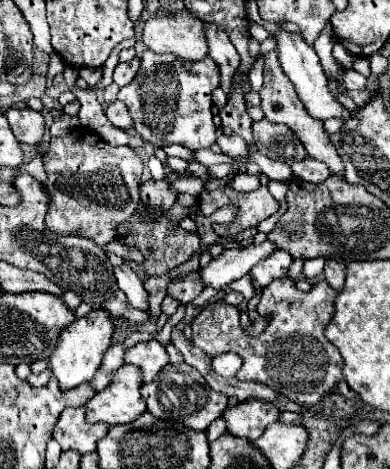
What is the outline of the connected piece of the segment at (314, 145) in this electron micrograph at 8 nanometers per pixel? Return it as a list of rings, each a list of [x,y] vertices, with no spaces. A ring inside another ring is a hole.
[[[276,49],[270,51],[270,53],[266,53],[262,59],[264,59],[264,85],[262,85],[262,89],[260,89],[260,97],[262,97],[262,105],[260,105],[260,107],[264,109],[266,119],[270,119],[270,121],[274,121],[274,123],[284,123],[284,125],[288,125],[288,127],[298,135],[298,139],[302,141],[302,145],[306,147],[306,151],[308,151],[310,157],[314,157],[314,159],[318,159],[318,161],[324,161],[334,175],[342,175],[342,173],[344,173],[344,163],[342,163],[342,159],[336,155],[336,149],[332,147],[332,143],[330,143],[330,139],[328,139],[328,135],[326,135],[326,131],[324,131],[322,121],[312,119],[312,117],[308,115],[306,107],[302,105],[302,101],[298,99],[294,85],[288,81],[288,77],[284,75],[284,71],[282,71],[282,67],[280,67]]]

